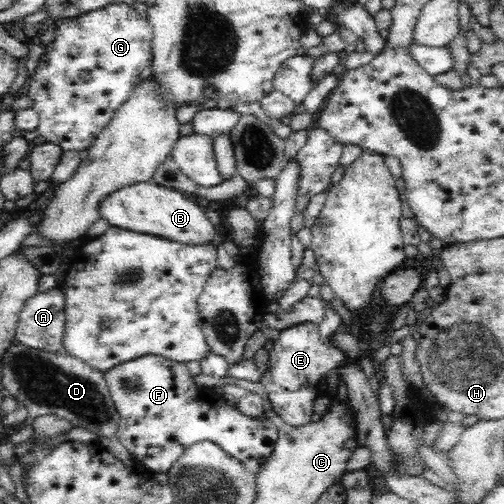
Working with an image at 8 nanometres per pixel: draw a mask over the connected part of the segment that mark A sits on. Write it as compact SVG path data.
M55 286L28 298L20 311L15 339L50 353L63 353L65 294Z

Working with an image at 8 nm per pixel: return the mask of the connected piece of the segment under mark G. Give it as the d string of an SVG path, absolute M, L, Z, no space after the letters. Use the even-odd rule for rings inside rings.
M121 1L82 16L58 19L56 24L55 37L45 46L24 91L33 100L32 108L39 118L37 130L46 141L62 146L64 151L85 151L109 123L116 109L126 102L142 70L150 66L153 26L147 17L140 17L132 6Z

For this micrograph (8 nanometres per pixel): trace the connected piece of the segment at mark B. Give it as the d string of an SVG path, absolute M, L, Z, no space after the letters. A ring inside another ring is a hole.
M151 181L130 184L106 196L100 204L99 216L106 219L110 226L127 228L132 232L158 236L186 245L213 245L221 231L208 220L208 216L193 197Z

